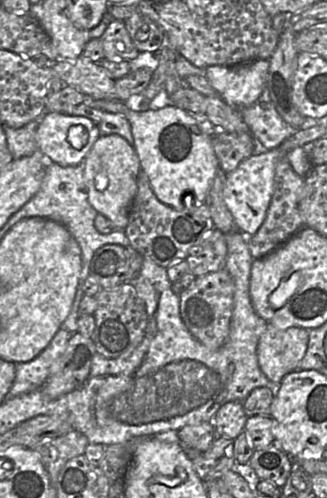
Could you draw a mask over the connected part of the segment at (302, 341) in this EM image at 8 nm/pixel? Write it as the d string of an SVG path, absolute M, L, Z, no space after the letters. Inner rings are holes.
M268 325L261 335L257 347L258 363L261 371L272 382L279 384L282 379L292 371L298 369L309 342L309 330L301 327L278 329Z

